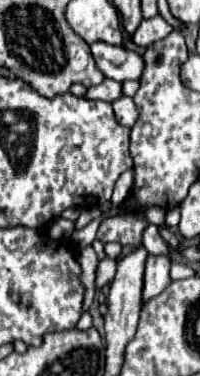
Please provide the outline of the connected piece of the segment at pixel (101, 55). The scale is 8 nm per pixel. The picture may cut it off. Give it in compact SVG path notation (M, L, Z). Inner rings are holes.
M92 44L92 56L96 60L98 70L116 82L138 80L144 70L144 58L136 52L126 50L124 46L110 46L110 44Z

